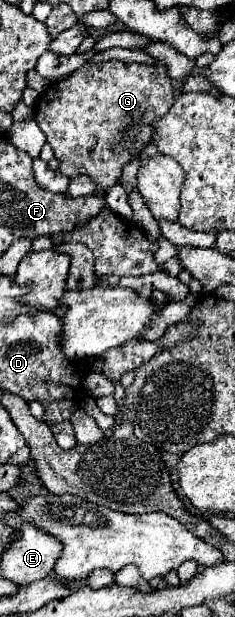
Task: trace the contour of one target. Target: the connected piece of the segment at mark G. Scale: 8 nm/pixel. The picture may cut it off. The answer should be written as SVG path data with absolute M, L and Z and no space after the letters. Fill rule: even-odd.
M116 59L88 61L40 95L36 123L46 133L64 175L90 175L96 185L110 189L118 183L124 165L152 141L152 121L164 115L172 101L172 81L162 63L148 67Z

